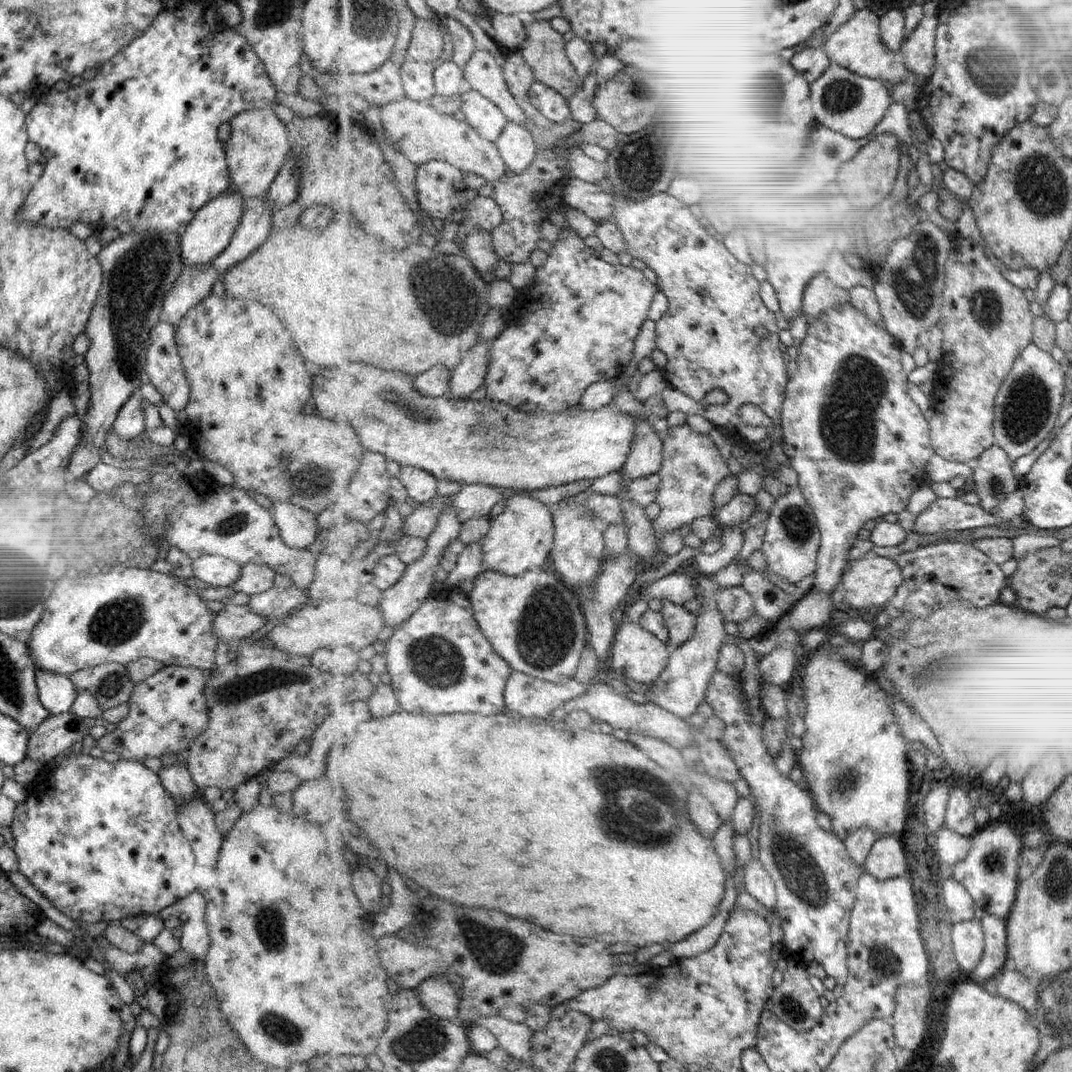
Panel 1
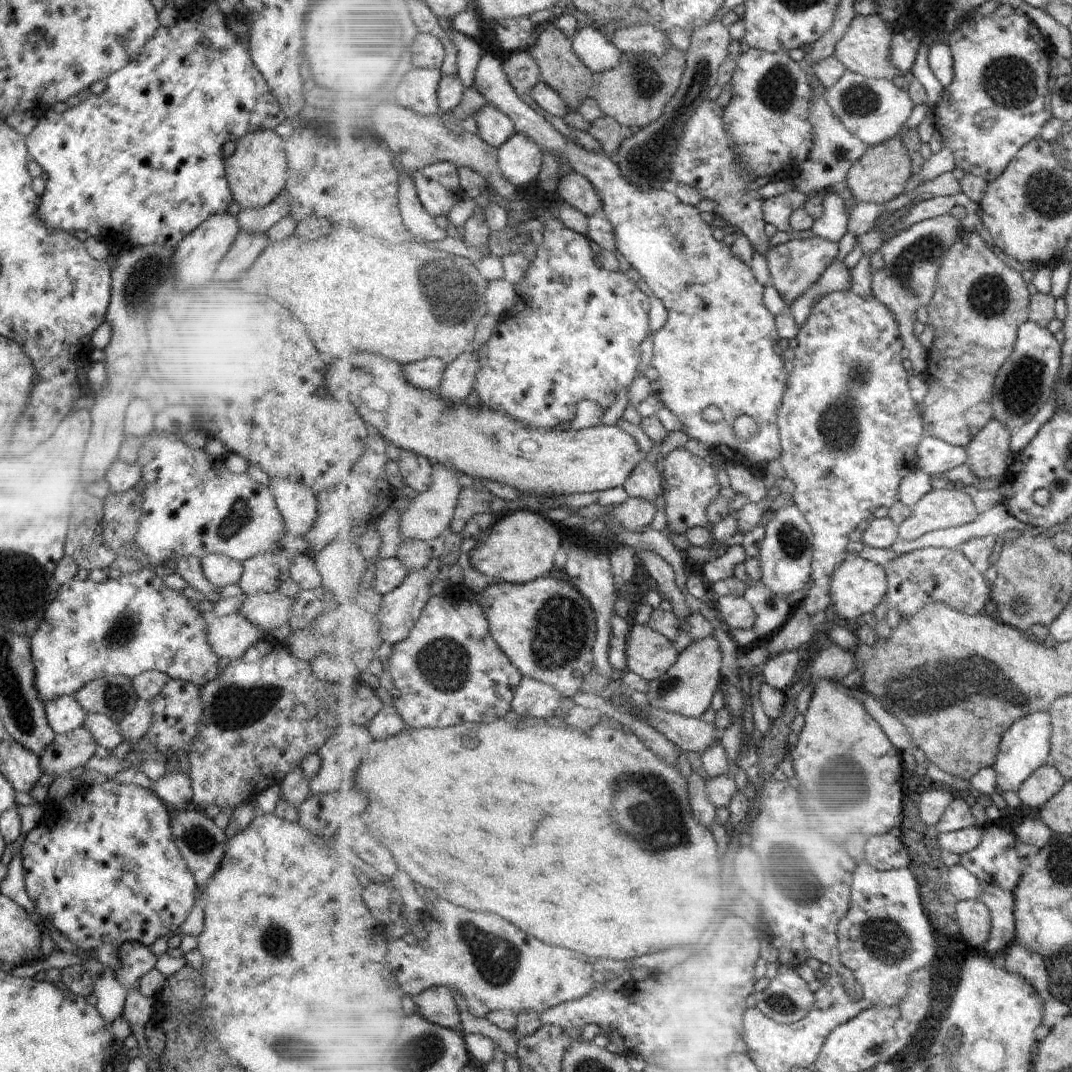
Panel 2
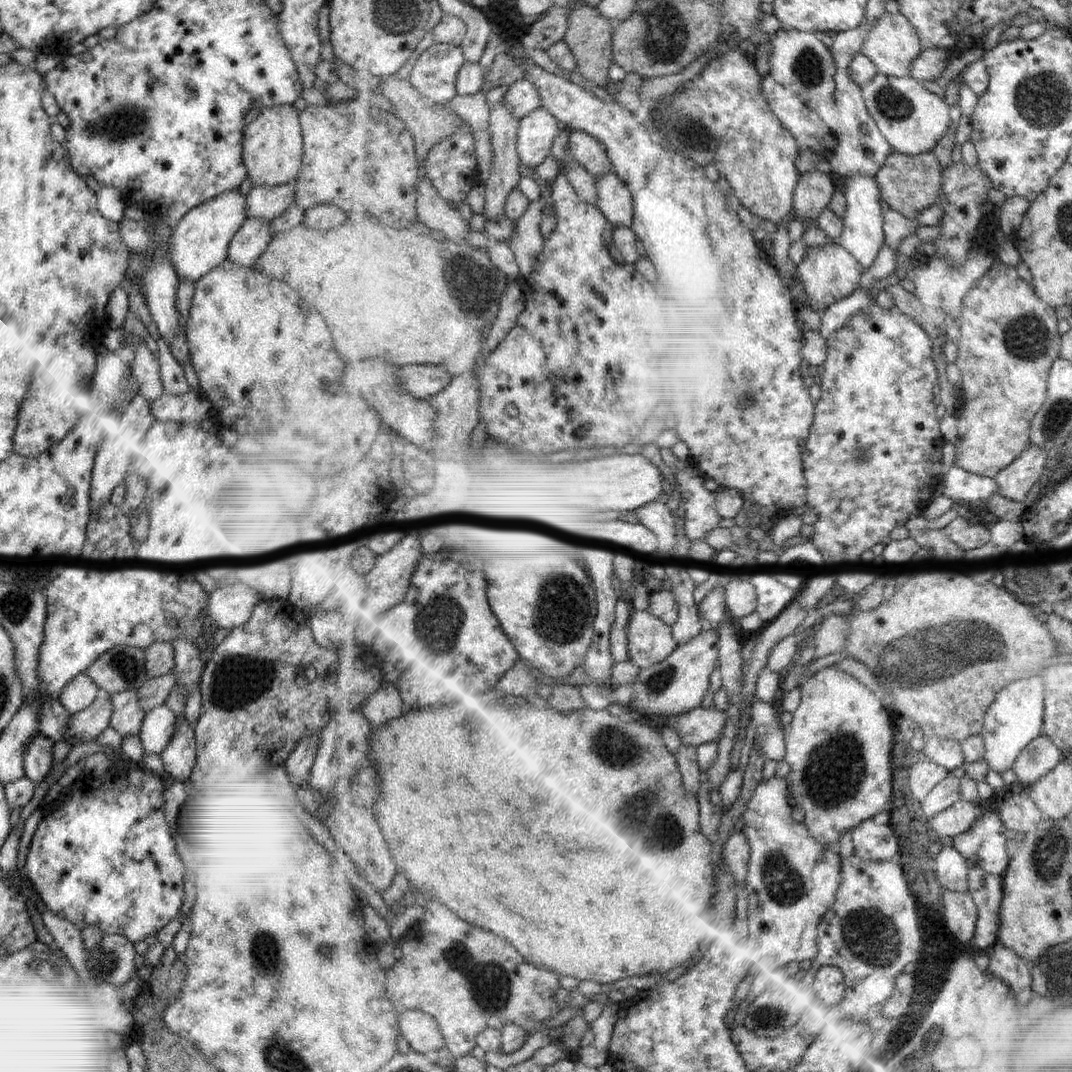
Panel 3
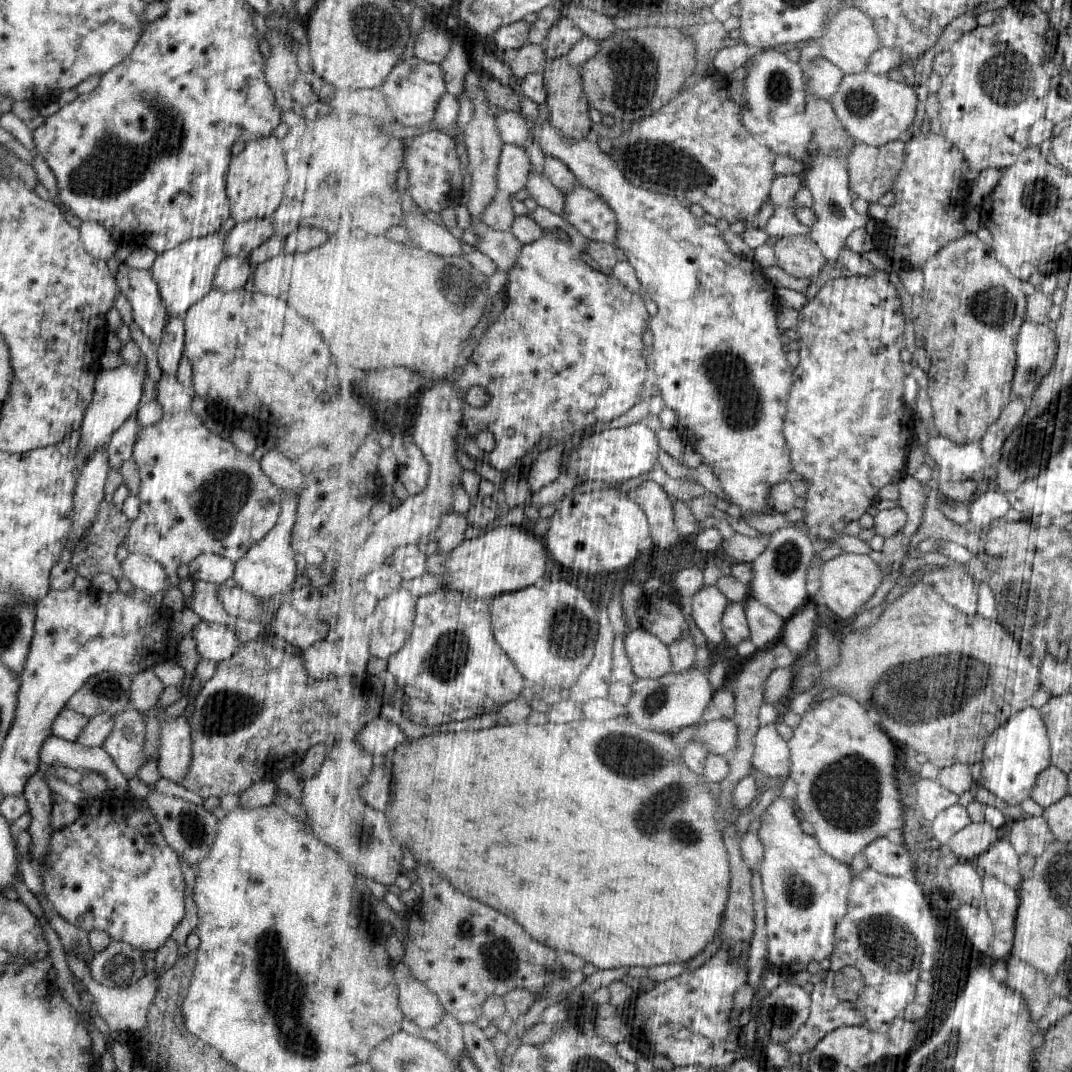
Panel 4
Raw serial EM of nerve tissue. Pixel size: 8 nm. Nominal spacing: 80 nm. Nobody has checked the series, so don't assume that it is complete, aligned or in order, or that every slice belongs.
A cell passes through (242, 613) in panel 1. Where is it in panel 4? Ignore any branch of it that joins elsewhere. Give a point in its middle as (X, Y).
(213, 642)

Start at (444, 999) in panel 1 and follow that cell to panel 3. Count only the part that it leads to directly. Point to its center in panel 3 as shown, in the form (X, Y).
(422, 1031)

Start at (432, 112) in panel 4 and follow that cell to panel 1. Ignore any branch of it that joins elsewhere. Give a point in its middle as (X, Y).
(419, 82)

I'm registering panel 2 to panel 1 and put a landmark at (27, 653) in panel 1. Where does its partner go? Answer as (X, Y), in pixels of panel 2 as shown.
(33, 664)

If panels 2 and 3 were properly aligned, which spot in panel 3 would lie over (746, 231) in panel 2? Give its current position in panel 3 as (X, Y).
(772, 227)

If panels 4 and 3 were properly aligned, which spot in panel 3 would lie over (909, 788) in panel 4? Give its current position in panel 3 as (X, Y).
(900, 763)

